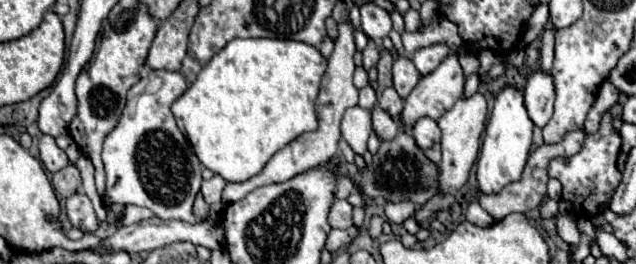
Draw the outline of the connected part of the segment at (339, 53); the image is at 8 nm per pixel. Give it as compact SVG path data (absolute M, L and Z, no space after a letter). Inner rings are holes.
M347 21L347 23L341 23L339 25L339 37L335 41L335 49L333 49L333 55L329 57L329 67L323 75L323 81L321 81L321 91L319 91L319 97L317 97L317 119L319 119L319 129L313 131L313 133L303 133L299 135L295 141L291 141L285 149L281 149L279 153L275 153L275 157L267 163L267 167L251 177L249 181L245 183L227 183L225 191L223 191L223 203L235 203L239 199L243 199L249 191L261 187L261 185L271 185L271 183L283 183L283 181L289 181L291 177L297 177L305 171L311 171L311 169L317 169L321 167L323 163L331 161L337 153L339 153L339 139L341 139L341 131L339 131L339 123L341 123L341 117L345 113L345 109L357 105L357 89L353 85L353 71L355 71L355 63L353 63L353 55L355 55L355 43L353 43L353 25Z

